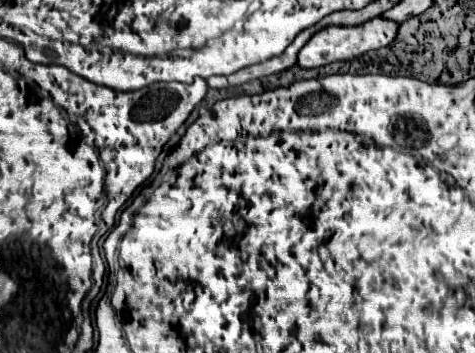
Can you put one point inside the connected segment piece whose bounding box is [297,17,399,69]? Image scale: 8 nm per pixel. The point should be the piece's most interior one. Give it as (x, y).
(336, 43)

